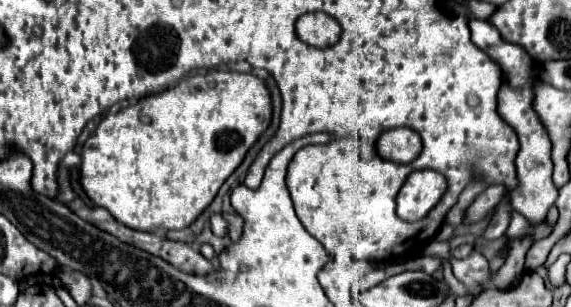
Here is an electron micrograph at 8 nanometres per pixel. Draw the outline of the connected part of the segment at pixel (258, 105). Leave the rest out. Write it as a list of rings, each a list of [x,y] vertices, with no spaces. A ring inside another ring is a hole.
[[[209,70],[205,76],[181,80],[173,88],[145,96],[137,104],[117,114],[107,114],[100,121],[95,136],[83,146],[81,186],[97,206],[107,208],[125,226],[145,232],[183,230],[213,202],[223,182],[267,130],[271,116],[271,94],[265,82],[253,74]]]

